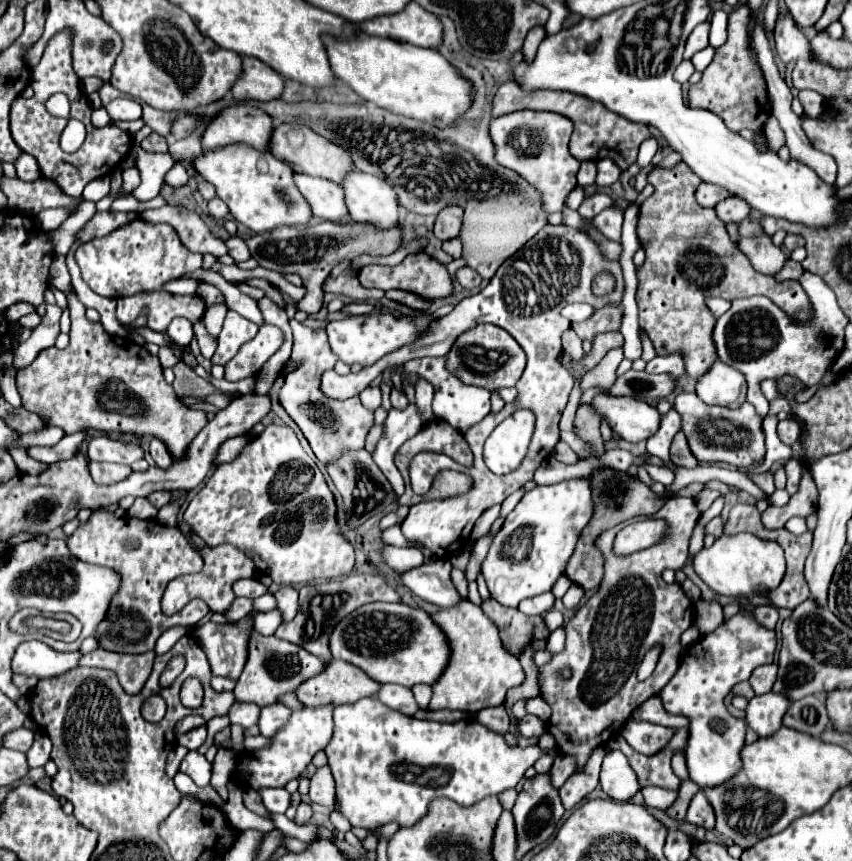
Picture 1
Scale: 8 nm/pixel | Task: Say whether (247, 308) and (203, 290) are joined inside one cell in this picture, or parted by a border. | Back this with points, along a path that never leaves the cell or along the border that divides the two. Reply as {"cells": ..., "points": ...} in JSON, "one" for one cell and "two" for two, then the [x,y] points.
{"cells":"two","points":[[203,282],[218,287],[218,289],[222,291],[222,295],[224,295],[225,297],[225,302]]}

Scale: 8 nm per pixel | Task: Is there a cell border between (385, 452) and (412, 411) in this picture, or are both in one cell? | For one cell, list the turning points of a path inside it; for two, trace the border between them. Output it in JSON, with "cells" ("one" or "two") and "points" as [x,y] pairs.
{"cells":"one","points":[[408,428]]}

